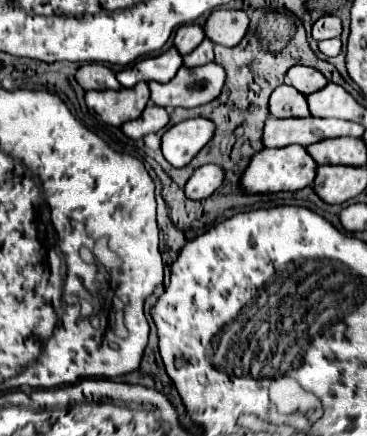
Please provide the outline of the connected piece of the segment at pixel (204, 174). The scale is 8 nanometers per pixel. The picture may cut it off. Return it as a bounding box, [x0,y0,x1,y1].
[184,165,226,199]

